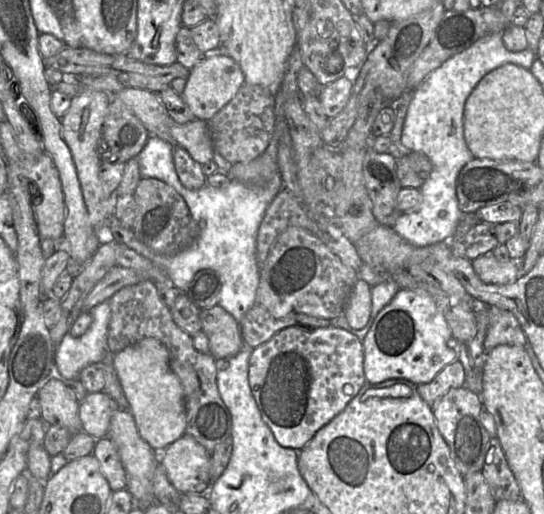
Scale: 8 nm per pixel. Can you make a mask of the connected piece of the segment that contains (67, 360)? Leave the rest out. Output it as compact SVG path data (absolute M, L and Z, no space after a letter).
M108 300L94 306L90 313L93 318L92 323L82 336L73 337L67 333L55 347L56 371L66 380L78 378L84 367L105 361L110 356L107 348L111 317Z

